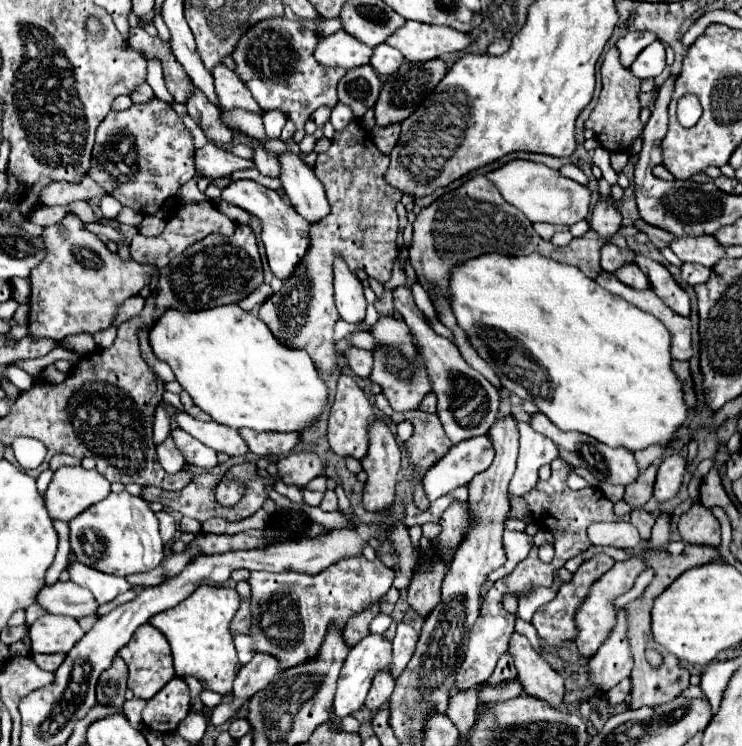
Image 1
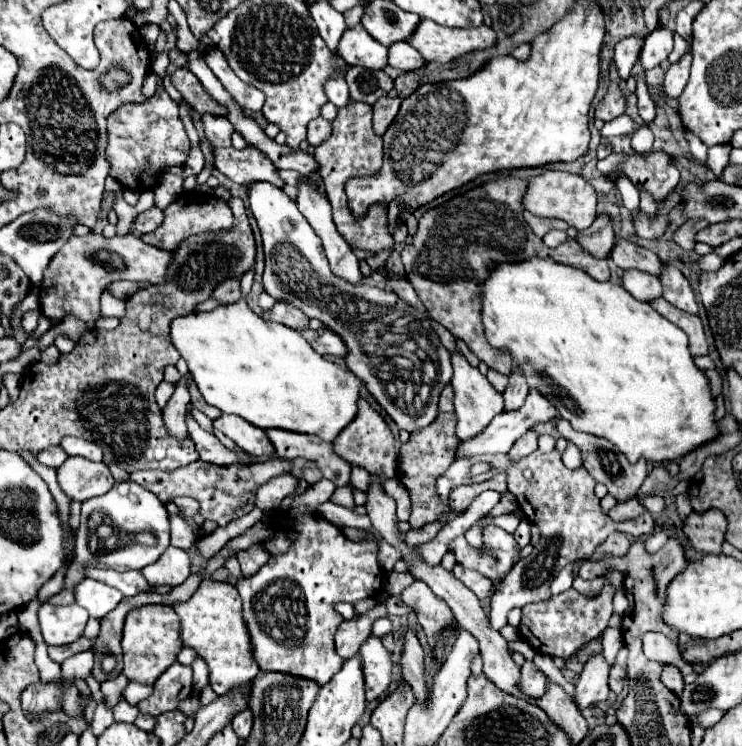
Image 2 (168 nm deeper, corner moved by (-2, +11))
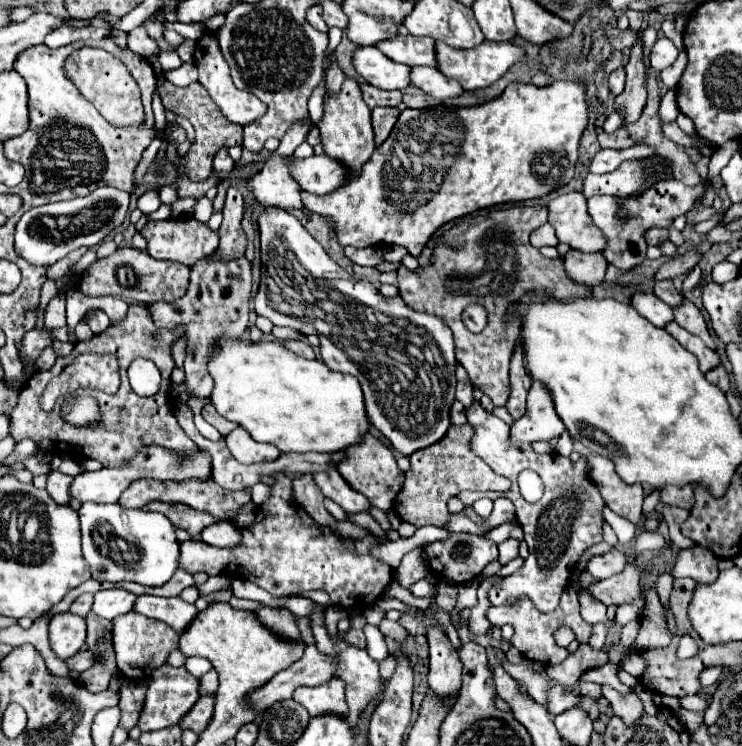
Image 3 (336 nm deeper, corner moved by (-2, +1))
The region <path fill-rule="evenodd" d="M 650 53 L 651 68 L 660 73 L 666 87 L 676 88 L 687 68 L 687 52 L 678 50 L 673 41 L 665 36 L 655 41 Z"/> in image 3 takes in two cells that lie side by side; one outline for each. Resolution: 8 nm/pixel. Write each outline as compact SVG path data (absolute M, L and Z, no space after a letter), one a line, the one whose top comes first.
M665 36L655 41L655 45L653 45L650 53L651 68L659 73L676 61L679 50L675 47L673 41Z
M684 49L679 50L677 59L673 64L669 65L666 69L662 69L660 73L660 78L663 80L663 84L668 88L676 88L679 84L683 72L687 68L688 56Z

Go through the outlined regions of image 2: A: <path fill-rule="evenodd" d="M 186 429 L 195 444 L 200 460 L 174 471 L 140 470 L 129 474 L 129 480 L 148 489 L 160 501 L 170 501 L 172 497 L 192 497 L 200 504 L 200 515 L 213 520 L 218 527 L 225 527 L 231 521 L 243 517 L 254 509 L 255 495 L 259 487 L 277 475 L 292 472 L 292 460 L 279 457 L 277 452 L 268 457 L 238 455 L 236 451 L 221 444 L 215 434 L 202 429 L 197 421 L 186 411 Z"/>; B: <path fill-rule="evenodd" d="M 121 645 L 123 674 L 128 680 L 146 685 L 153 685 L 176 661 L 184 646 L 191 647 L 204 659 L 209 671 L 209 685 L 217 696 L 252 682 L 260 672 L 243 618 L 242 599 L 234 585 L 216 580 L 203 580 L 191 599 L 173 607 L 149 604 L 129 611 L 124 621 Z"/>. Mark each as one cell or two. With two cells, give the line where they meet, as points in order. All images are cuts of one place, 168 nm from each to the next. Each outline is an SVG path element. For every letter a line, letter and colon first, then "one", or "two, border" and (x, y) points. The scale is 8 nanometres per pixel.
A: two, border (282, 459), (267, 459), (259, 463), (230, 464), (226, 466), (200, 460)
B: two, border (172, 607), (178, 616), (179, 636), (184, 645)

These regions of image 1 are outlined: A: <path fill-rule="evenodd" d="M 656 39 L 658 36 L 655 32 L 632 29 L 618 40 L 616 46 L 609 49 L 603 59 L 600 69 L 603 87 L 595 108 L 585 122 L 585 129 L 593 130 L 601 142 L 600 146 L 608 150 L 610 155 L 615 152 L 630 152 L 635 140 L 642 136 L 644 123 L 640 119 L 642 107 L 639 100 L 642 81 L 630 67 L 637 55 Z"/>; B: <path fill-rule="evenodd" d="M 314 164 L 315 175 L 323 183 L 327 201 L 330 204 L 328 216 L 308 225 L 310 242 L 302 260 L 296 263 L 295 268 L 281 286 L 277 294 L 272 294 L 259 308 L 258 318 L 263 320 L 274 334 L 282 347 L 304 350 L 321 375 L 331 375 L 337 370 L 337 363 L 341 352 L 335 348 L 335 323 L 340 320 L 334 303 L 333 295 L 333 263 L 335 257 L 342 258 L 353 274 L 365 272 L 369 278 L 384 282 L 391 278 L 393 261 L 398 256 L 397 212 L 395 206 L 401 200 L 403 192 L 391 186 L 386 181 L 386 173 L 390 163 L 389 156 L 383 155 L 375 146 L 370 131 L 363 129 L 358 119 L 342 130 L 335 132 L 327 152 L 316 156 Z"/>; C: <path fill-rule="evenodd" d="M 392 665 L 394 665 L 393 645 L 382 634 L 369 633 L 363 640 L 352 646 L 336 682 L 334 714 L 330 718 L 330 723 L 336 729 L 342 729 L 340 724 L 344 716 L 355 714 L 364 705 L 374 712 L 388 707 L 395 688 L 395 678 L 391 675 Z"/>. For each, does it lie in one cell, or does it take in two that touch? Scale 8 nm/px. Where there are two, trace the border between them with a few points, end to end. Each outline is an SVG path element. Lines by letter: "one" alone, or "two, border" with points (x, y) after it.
A: two, border (616, 45), (619, 58), (629, 67)
B: one
C: two, border (390, 673), (380, 671), (373, 677), (365, 696), (364, 704)

